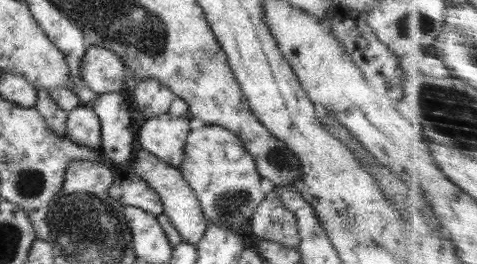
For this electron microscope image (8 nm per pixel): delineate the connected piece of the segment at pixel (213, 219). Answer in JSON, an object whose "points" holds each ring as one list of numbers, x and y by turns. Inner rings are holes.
{"points":[[205,124,201,128,191,130,185,142,183,161,178,170,197,196,209,223,219,223,232,230,241,231,246,225,250,225,254,209,266,197,265,191,261,189,263,177,256,170,253,158,249,159,249,171,243,171,243,165,239,165,239,161,229,161,223,151,225,143,239,143,239,138,218,125]]}

